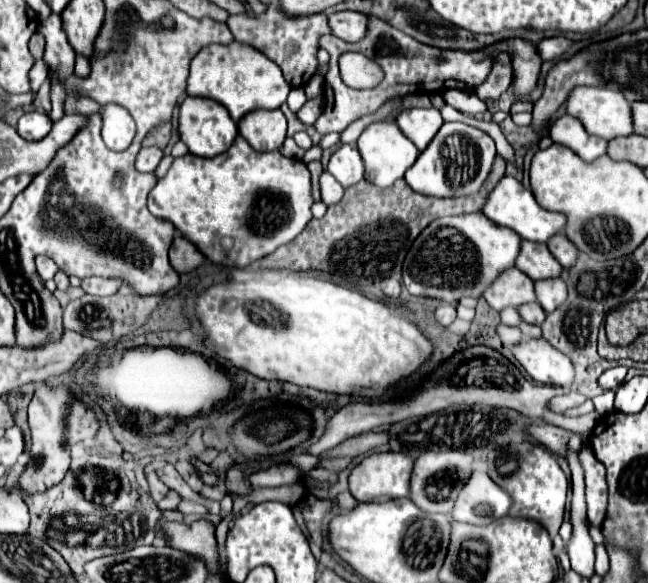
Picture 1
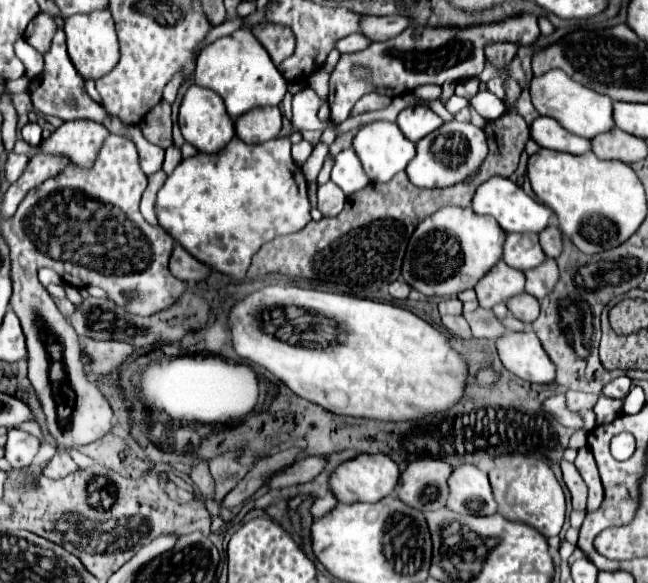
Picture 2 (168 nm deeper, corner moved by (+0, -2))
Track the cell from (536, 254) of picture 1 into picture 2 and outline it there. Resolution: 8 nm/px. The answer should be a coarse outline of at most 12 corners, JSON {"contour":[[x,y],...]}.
{"contour":[[506,235],[502,261],[526,271],[546,259],[538,235]]}

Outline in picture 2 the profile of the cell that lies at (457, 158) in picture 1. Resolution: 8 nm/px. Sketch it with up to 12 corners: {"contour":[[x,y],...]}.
{"contour":[[450,121],[416,143],[416,187],[448,187],[480,167],[482,129]]}

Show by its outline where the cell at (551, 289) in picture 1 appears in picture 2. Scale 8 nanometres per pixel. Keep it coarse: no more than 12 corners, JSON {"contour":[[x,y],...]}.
{"contour":[[554,259],[524,271],[526,293],[542,299],[556,285]]}

